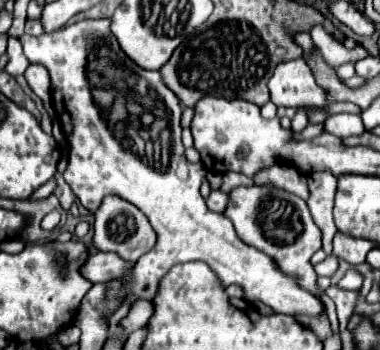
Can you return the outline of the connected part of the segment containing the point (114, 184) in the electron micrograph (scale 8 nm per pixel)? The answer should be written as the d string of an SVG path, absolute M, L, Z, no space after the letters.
M110 18L82 20L72 26L66 26L64 30L56 30L52 34L42 36L24 34L20 36L20 42L24 48L24 56L30 62L46 66L50 72L52 80L50 92L54 108L70 144L70 158L64 172L64 180L70 184L80 204L94 214L104 196L120 194L124 200L132 202L148 216L152 228L158 234L156 246L148 254L144 254L134 268L132 294L140 296L142 300L154 300L154 296L158 294L160 280L168 274L172 266L200 260L212 268L212 272L218 276L224 288L230 284L242 286L244 298L248 302L262 302L280 314L318 316L322 312L322 302L316 300L316 296L296 286L294 278L280 274L280 270L276 270L276 264L266 254L244 244L238 238L232 222L228 222L224 214L208 210L200 194L200 184L206 178L206 168L204 164L190 164L186 160L184 146L180 140L182 104L160 82L158 72L154 90L158 92L160 100L164 100L164 106L172 114L170 122L172 148L168 160L154 160L154 166L150 166L138 154L126 150L122 142L114 138L112 130L102 120L100 108L92 100L88 86L88 52L96 52L98 38L102 44L104 38L108 38L106 34L110 34Z

